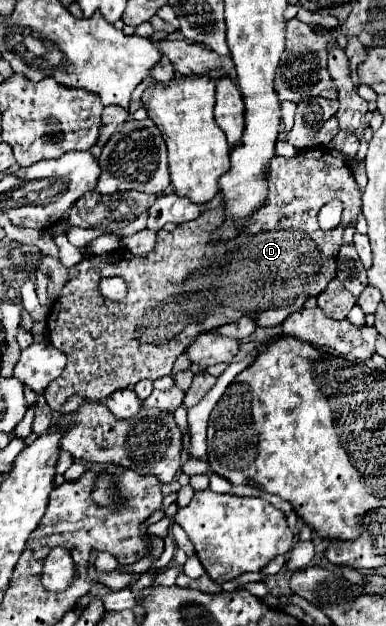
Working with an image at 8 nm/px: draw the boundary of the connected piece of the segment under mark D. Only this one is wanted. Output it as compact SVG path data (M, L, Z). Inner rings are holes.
M318 145L318 147L312 147L312 149L302 149L298 151L294 157L274 157L270 167L268 167L268 197L264 201L264 205L254 213L254 217L248 221L248 225L240 231L238 239L232 241L232 243L218 243L218 245L212 245L210 243L210 233L214 227L220 225L224 213L222 213L222 197L218 197L218 201L206 205L206 211L194 219L194 221L186 221L186 223L180 223L174 231L164 231L160 229L158 231L158 241L156 241L156 249L154 253L150 253L148 257L140 259L140 257L132 257L128 251L116 251L112 255L102 255L102 257L84 257L80 263L76 263L74 267L68 269L68 281L66 285L62 287L62 293L60 297L54 301L54 309L50 313L56 315L54 319L54 325L50 329L50 343L60 349L66 357L68 357L68 363L62 371L62 385L58 381L52 381L46 389L44 389L44 397L46 397L46 403L50 405L52 411L60 411L64 401L72 395L80 395L88 401L104 401L110 393L114 393L116 389L126 389L126 387L132 387L136 385L140 379L160 379L164 375L170 375L170 369L174 365L174 361L178 359L178 355L184 351L184 345L188 345L188 337L196 337L196 333L204 333L208 329L218 329L220 325L226 325L226 323L232 323L236 319L240 319L242 315L248 315L256 321L256 325L260 327L272 327L272 325L278 325L282 323L290 313L294 313L296 309L300 309L304 305L304 299L310 297L310 295L318 295L320 291L326 289L326 285L334 279L336 275L336 253L342 245L342 235L348 227L354 227L356 225L356 219L358 219L358 213L362 211L362 191L358 187L358 183L354 181L352 177L352 171L350 171L350 165L344 161L344 159L338 159L334 157L328 149L324 149L324 145ZM330 199L342 199L344 203L344 211L342 211L342 223L334 229L334 231L322 231L318 227L318 221L316 221L316 215L318 215L318 209L328 203ZM108 275L120 275L126 283L128 283L128 297L120 303L114 303L114 301L108 301L100 295L98 291L98 281L102 277L108 277Z

